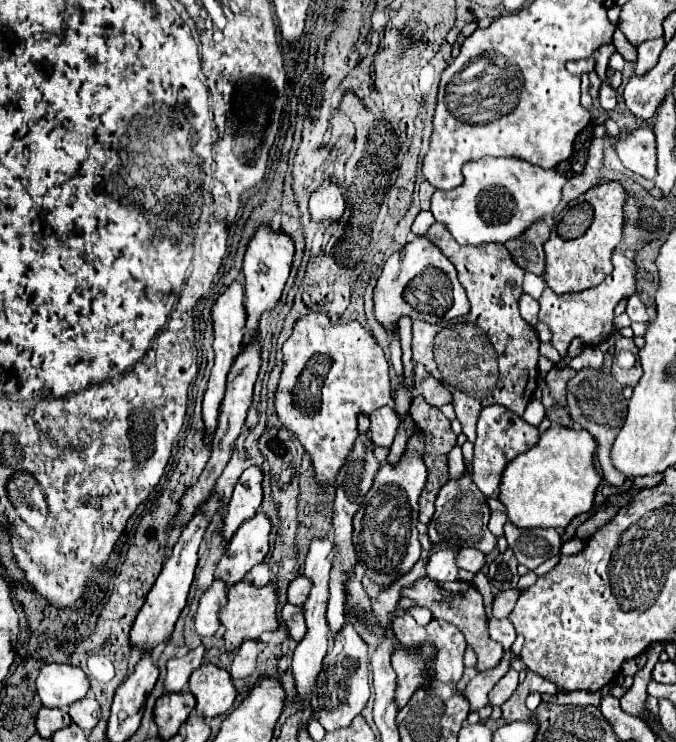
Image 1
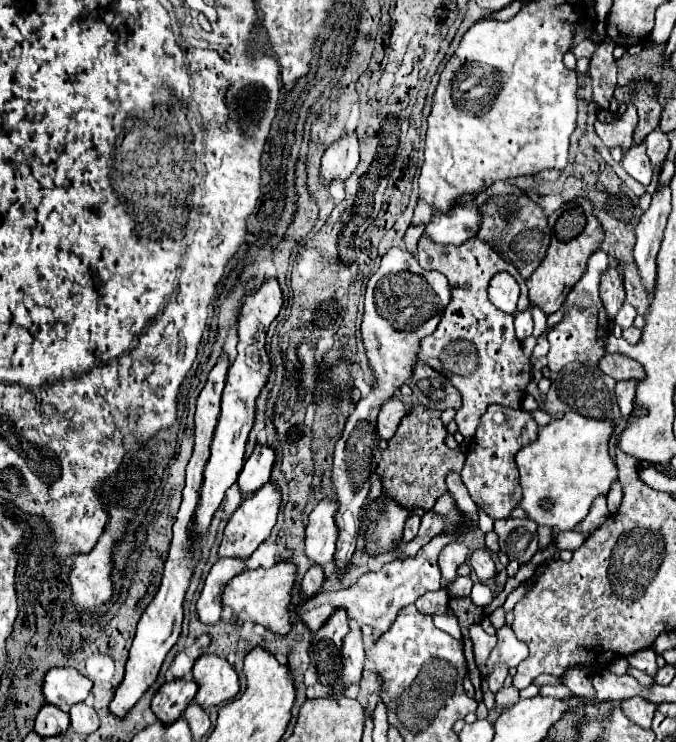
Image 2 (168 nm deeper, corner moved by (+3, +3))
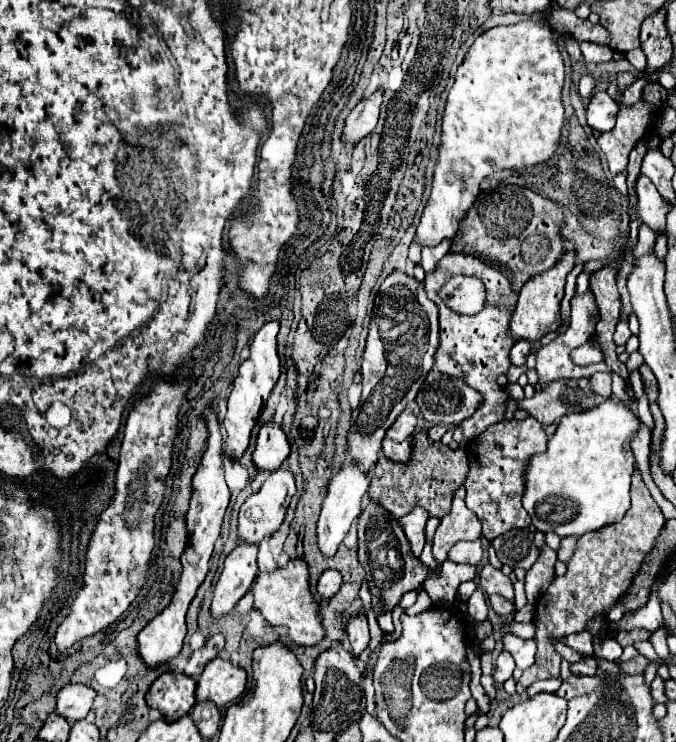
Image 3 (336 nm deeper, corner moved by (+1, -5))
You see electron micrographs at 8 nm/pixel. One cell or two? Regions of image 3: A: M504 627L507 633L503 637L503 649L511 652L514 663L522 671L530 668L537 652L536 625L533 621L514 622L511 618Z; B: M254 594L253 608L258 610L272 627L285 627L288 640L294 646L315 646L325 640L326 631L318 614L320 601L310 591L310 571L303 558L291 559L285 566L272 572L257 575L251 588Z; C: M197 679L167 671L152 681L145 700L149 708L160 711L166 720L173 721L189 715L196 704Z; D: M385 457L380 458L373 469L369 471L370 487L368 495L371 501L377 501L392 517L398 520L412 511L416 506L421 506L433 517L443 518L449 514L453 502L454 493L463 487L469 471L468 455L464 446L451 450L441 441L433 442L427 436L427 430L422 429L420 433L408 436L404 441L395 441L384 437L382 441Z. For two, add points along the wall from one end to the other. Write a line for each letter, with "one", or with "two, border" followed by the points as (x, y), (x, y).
A: two, border (507, 633), (521, 637), (534, 639)
B: one
C: one
D: two, border (413, 435), (412, 453), (407, 463), (400, 465), (384, 458)

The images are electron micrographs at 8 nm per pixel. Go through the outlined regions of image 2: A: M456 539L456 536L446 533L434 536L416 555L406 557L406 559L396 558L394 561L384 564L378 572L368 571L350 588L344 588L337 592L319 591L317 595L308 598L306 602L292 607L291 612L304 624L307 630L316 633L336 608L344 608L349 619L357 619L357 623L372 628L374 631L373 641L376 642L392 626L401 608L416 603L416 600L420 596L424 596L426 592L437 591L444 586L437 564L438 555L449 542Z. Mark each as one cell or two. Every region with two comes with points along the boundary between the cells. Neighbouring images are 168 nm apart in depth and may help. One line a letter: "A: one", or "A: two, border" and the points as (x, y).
A: one

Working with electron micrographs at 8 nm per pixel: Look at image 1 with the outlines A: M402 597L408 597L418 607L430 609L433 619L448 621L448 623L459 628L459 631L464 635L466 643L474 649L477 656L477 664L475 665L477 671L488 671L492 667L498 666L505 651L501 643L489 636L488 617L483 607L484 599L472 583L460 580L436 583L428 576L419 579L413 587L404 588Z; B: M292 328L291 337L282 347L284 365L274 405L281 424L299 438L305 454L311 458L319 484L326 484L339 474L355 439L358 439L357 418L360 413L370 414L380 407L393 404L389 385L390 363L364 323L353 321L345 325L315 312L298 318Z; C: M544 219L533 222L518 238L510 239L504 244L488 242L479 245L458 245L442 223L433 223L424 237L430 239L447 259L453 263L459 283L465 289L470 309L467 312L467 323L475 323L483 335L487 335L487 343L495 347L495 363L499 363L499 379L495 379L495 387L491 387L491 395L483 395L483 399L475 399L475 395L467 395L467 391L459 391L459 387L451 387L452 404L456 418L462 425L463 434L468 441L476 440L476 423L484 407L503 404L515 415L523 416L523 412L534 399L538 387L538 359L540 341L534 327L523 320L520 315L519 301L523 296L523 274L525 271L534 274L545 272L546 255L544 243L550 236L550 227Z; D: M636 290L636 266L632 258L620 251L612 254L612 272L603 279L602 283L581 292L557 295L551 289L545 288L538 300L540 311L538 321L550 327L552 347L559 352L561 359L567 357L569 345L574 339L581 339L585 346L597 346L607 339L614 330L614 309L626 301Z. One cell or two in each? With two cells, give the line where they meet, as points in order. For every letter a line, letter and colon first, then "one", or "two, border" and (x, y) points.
A: one
B: one
C: two, border (504, 244), (503, 246), (510, 256), (524, 271)
D: one

